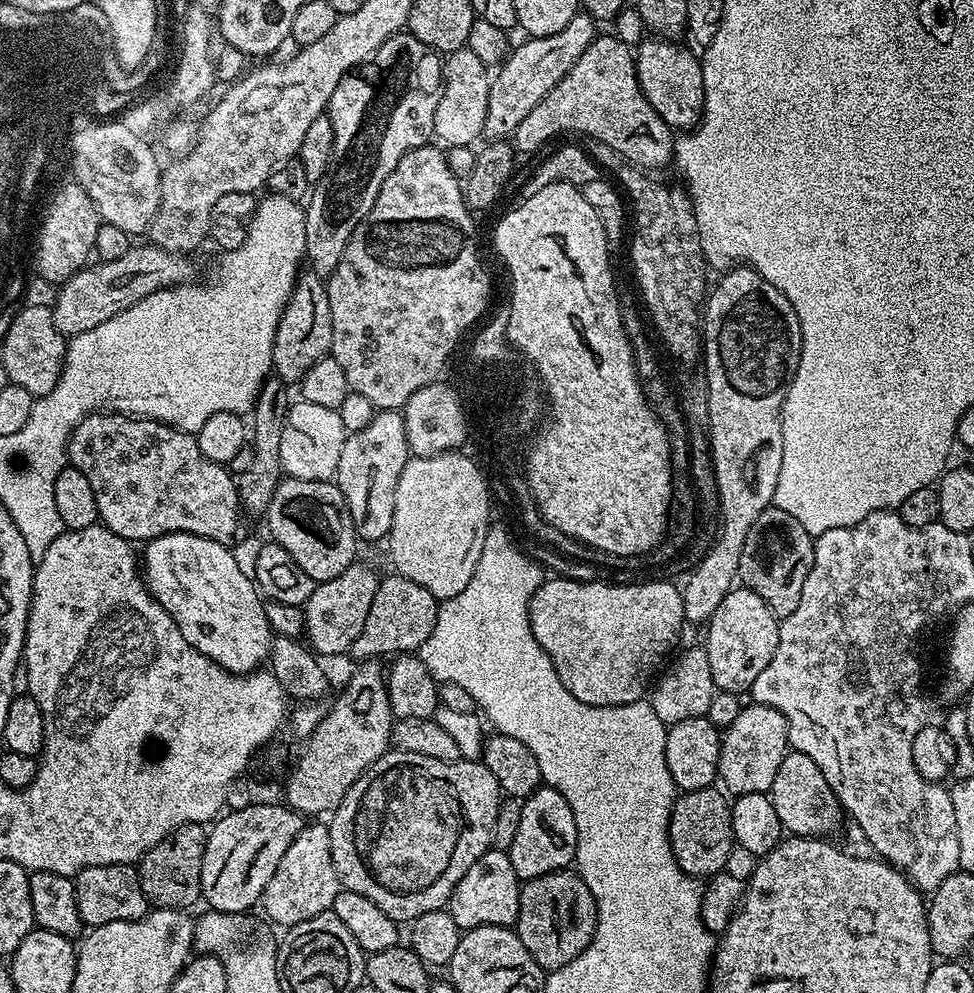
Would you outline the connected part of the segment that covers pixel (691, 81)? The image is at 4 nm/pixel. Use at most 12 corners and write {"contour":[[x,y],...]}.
{"contour":[[668,38],[635,49],[642,94],[673,130],[704,113],[699,55]]}

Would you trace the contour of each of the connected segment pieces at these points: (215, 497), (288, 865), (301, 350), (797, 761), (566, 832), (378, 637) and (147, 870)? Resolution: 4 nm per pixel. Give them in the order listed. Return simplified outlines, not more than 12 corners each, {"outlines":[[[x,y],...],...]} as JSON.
{"outlines":[[[101,410],[68,438],[123,540],[235,545],[242,501],[193,433]],[[327,823],[298,834],[264,891],[276,924],[329,911],[341,891]],[[301,271],[274,334],[272,372],[299,382],[332,350],[325,281]],[[790,750],[768,795],[789,835],[819,838],[844,816],[822,770]],[[541,786],[506,851],[526,881],[575,861],[574,810]],[[399,574],[384,576],[350,656],[419,653],[440,604]],[[186,823],[138,862],[156,908],[201,899],[207,829]]]}

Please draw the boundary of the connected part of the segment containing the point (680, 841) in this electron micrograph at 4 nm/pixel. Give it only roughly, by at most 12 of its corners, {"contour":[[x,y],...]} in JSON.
{"contour":[[719,787],[680,792],[668,841],[688,876],[711,878],[734,849]]}

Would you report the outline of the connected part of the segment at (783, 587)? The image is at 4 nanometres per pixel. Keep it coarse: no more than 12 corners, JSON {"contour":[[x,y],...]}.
{"contour":[[762,510],[739,583],[777,618],[794,614],[814,566],[812,533]]}

